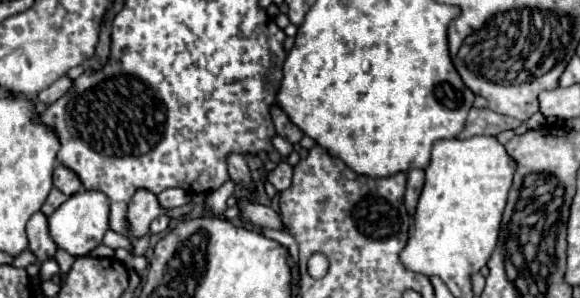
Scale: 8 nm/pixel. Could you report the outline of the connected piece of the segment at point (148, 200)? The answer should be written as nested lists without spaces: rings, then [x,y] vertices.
[[[138,190],[128,206],[128,222],[130,222],[130,234],[132,238],[140,238],[148,234],[150,222],[158,216],[172,216],[172,210],[162,210],[158,206],[158,196],[150,190]]]

